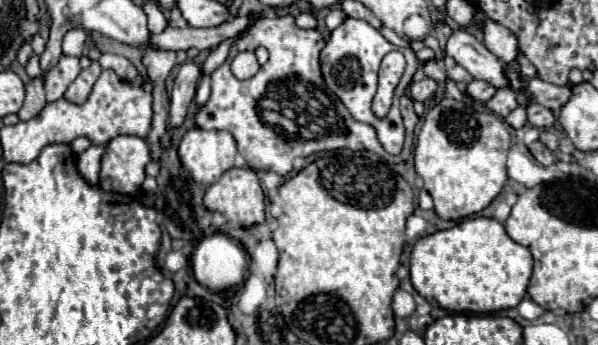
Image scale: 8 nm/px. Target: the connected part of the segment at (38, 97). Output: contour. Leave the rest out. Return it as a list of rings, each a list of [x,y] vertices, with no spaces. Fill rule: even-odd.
[[[35,77],[35,79],[31,79],[31,83],[29,83],[29,87],[27,87],[25,103],[23,103],[23,107],[21,107],[21,111],[19,111],[17,115],[19,115],[21,121],[29,121],[29,119],[33,119],[45,105],[47,105],[47,101],[45,101],[45,89],[43,89],[41,81]]]

